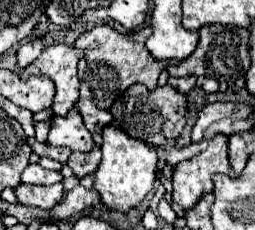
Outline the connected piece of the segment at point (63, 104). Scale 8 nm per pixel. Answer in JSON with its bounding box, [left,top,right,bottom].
[21,45,81,115]

